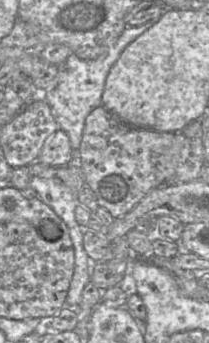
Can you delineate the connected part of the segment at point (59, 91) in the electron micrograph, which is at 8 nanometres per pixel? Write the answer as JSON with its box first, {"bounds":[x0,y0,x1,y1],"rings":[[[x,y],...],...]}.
{"bounds":[41,18,160,164],"rings":[[[154,18],[147,23],[126,27],[114,44],[97,59],[82,60],[75,54],[71,54],[62,66],[59,67],[58,84],[56,87],[41,92],[41,97],[49,104],[53,117],[59,126],[69,137],[73,149],[74,162],[78,164],[78,149],[81,144],[86,117],[95,108],[102,106],[102,94],[106,78],[110,69],[120,57],[124,49],[138,36],[151,28],[160,18]]]}

